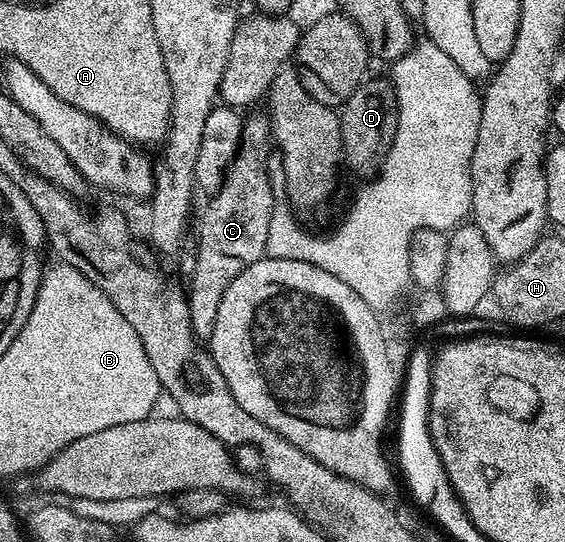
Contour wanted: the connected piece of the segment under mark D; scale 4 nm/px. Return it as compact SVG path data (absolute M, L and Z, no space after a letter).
M389 78L363 79L360 86L348 97L348 101L340 108L342 123L342 154L344 163L350 166L362 181L370 181L382 170L388 157L388 149L392 149L392 141L398 124L398 102L393 82Z

